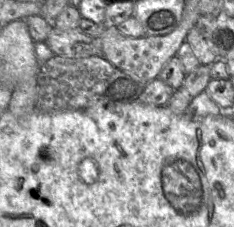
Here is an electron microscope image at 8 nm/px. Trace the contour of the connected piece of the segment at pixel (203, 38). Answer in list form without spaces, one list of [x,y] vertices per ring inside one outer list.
[[[201,17],[186,36],[187,43],[202,65],[212,65],[217,60],[212,42],[214,29],[215,17]]]

